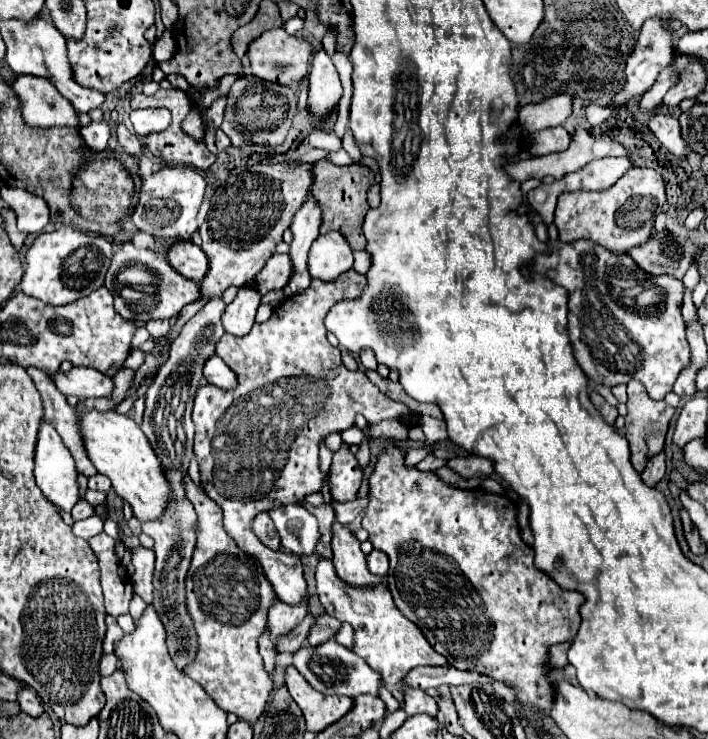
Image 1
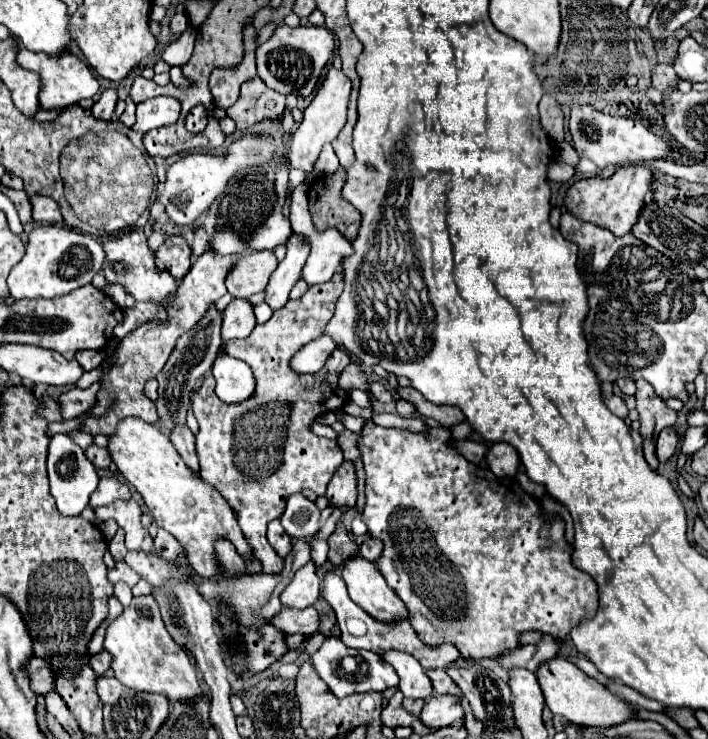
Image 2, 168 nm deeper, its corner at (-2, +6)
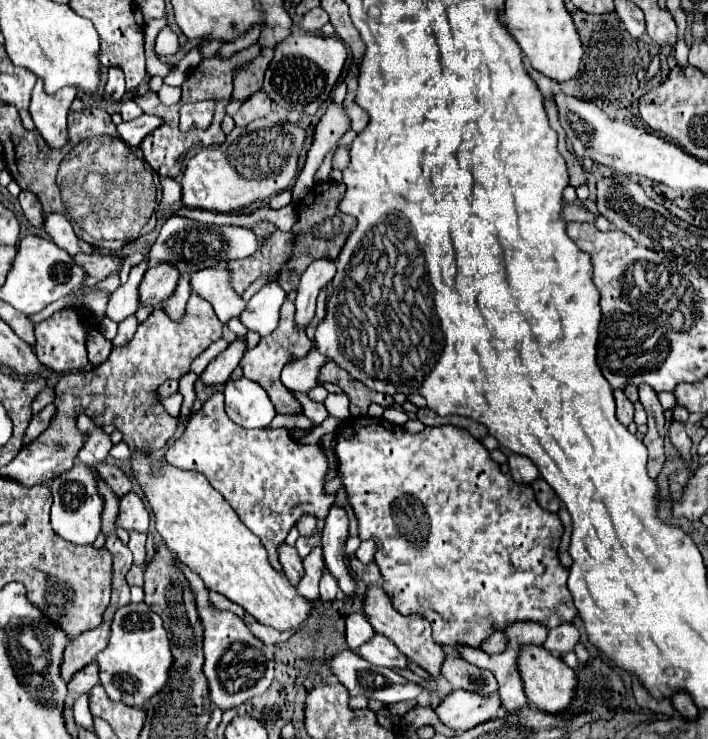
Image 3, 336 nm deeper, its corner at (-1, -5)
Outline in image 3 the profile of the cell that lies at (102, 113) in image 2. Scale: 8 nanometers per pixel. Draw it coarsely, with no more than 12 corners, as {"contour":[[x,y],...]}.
{"contour":[[110,69],[104,97],[120,101],[126,93],[122,69]]}

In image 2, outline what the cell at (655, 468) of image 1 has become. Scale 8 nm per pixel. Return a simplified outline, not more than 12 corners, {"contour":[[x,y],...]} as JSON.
{"contour":[[665,428],[657,438],[657,458],[667,462],[677,448],[677,434]]}

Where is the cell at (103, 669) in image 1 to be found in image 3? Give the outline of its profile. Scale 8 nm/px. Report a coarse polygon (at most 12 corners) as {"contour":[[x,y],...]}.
{"contour":[[88,663],[68,683],[68,693],[88,693],[98,685],[98,665]]}

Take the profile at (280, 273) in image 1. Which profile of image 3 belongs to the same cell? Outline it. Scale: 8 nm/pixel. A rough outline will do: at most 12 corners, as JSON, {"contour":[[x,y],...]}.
{"contour":[[220,267],[192,273],[190,287],[222,323],[246,307]]}

